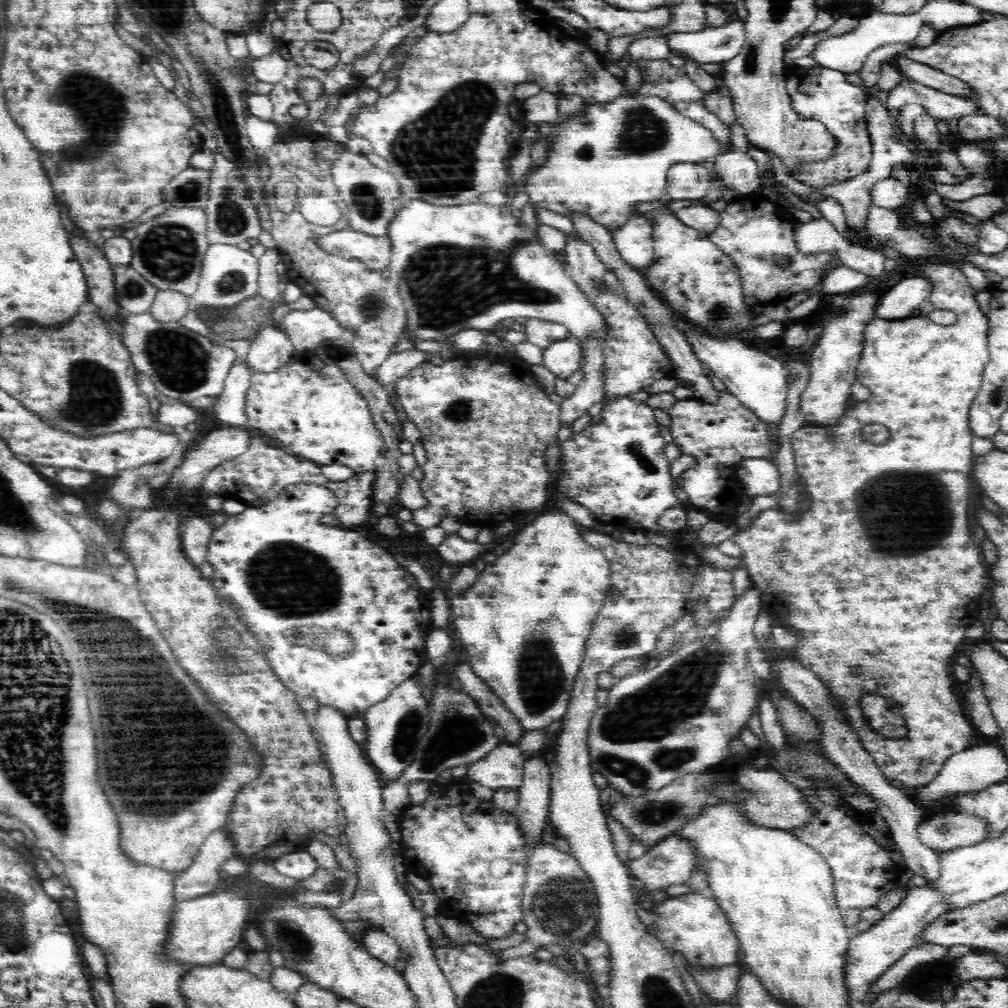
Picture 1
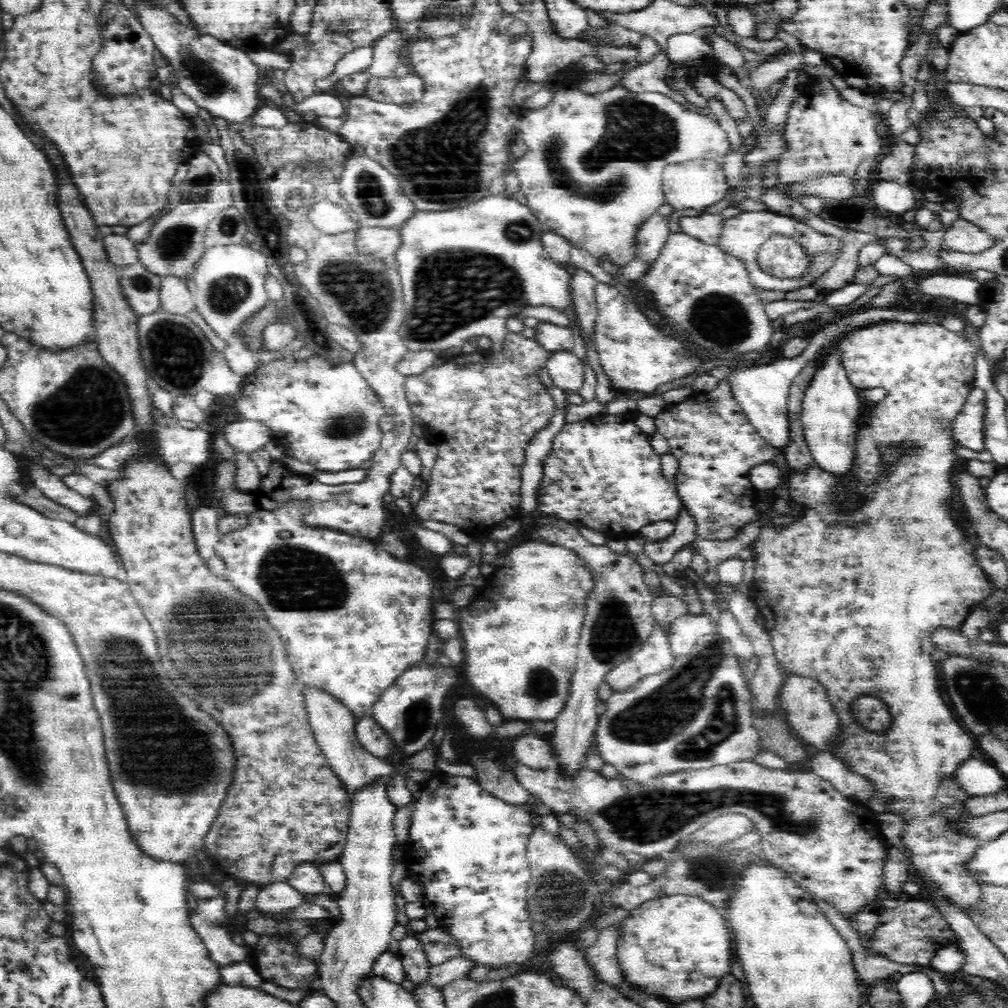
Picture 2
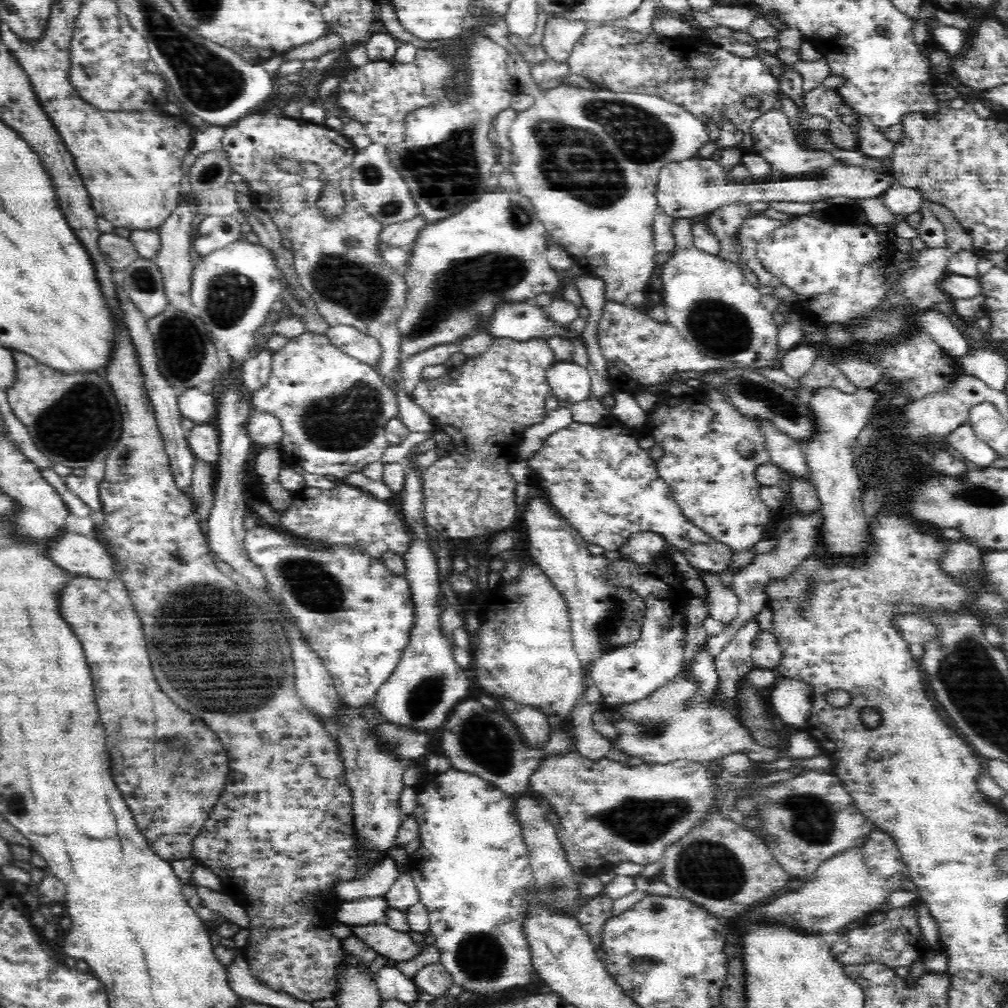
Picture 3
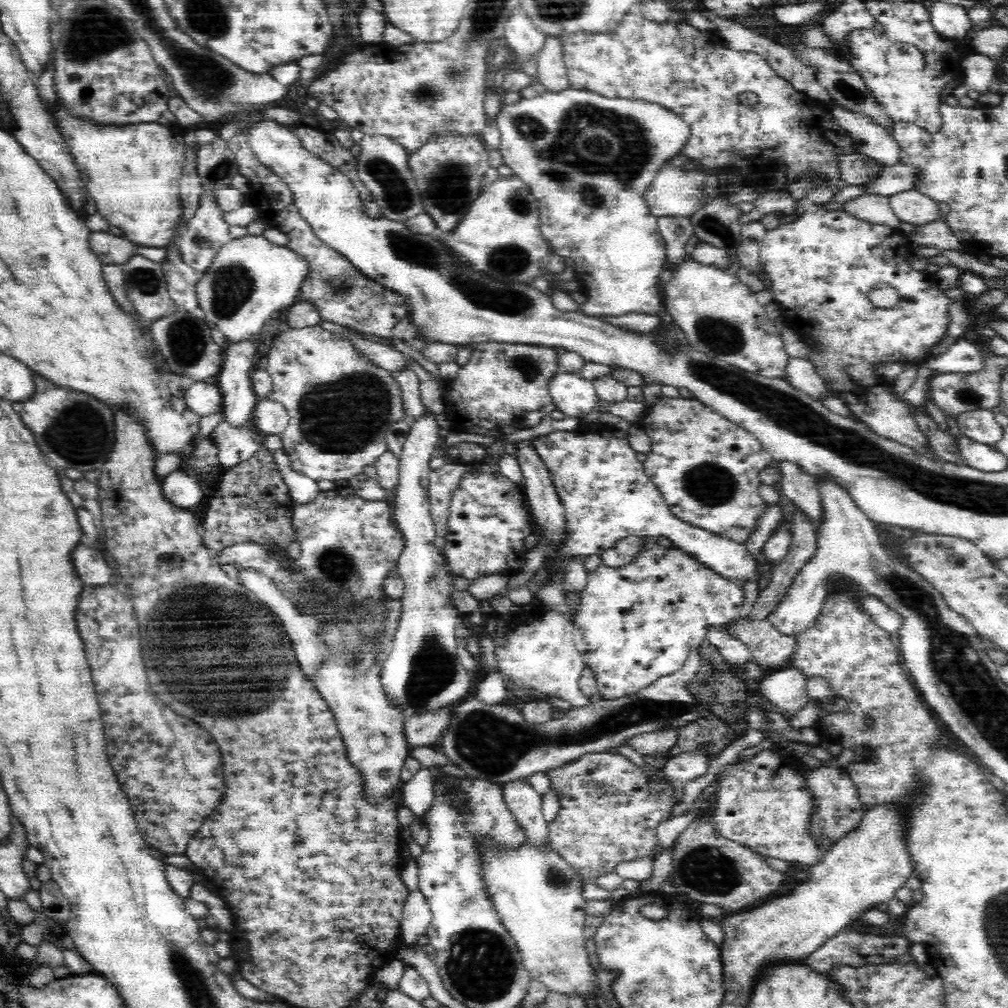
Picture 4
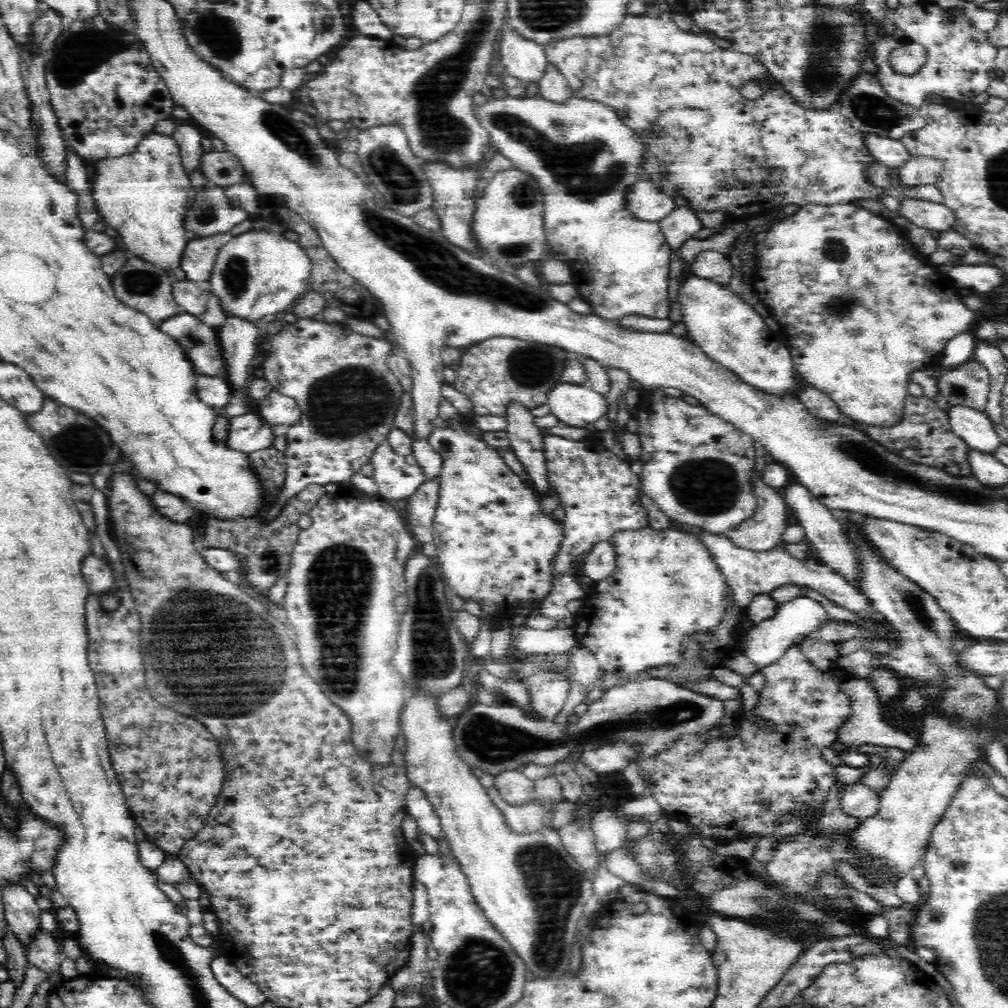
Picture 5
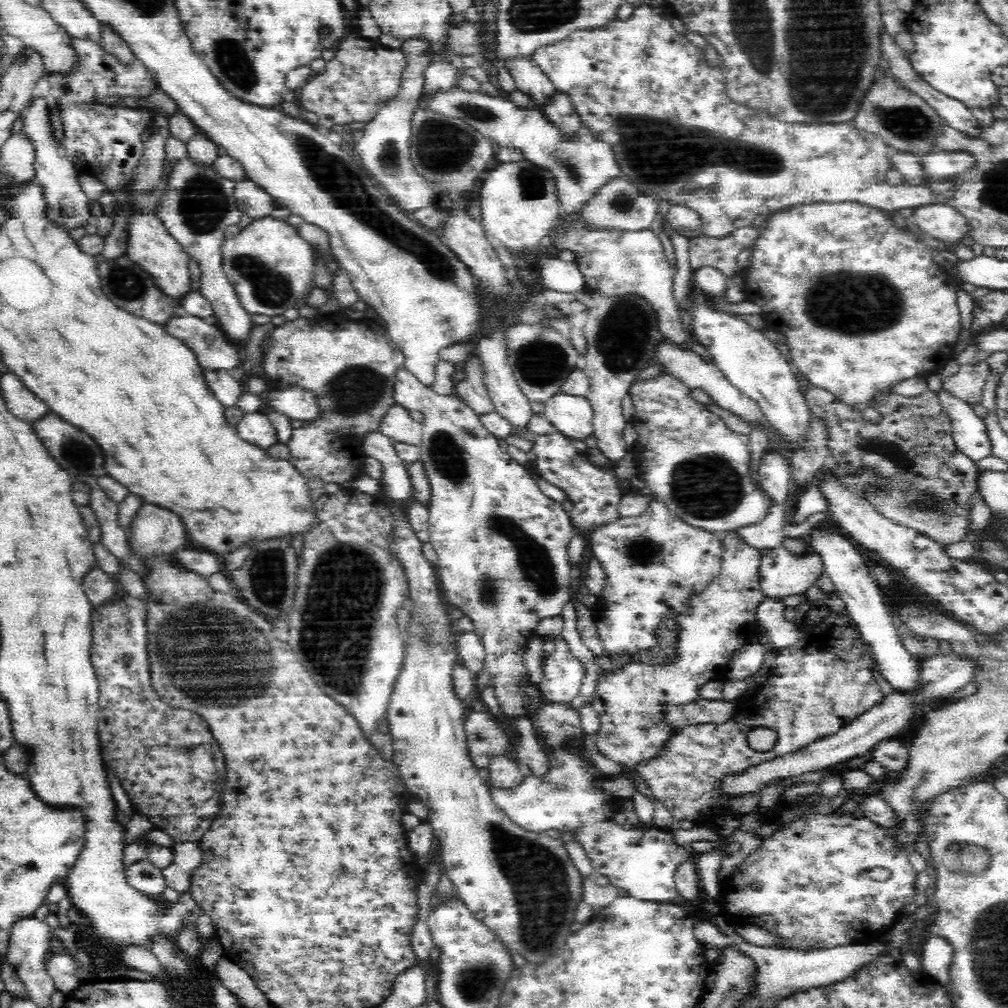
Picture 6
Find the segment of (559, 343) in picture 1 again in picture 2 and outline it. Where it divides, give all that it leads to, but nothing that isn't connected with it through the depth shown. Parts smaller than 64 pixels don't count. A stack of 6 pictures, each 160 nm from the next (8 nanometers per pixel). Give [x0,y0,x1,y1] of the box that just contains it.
[544,350,584,393]

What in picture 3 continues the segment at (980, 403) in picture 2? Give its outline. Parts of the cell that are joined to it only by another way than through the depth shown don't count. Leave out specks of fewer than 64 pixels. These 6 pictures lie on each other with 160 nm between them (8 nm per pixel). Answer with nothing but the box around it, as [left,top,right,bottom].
[943,422,1000,469]

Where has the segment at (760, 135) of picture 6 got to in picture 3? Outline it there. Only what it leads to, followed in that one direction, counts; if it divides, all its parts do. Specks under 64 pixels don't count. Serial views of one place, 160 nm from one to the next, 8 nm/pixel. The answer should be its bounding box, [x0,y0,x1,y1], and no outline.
[570,23,780,148]

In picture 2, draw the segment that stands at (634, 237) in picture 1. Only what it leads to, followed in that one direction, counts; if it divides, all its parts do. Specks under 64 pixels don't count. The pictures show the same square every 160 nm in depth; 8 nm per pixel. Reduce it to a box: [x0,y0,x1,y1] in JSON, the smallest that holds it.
[638,213,670,261]

